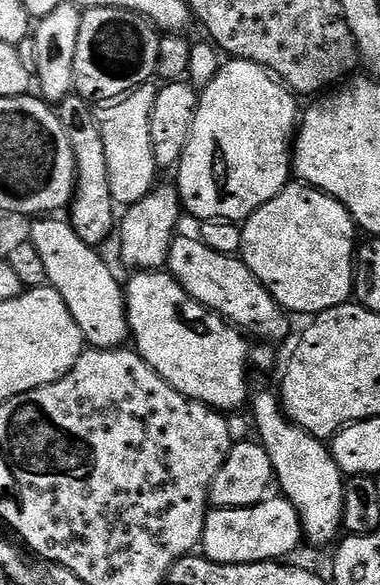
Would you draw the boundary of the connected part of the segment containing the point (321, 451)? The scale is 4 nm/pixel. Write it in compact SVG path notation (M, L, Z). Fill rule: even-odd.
M267 390L250 399L249 414L253 419L258 441L267 449L271 457L275 469L274 481L283 489L280 490L282 497L290 500L293 508L297 508L303 525L304 539L308 543L310 541L334 543L343 530L345 475L333 460L328 443L314 438L300 426L294 426L283 413L280 399L276 395L274 398Z

